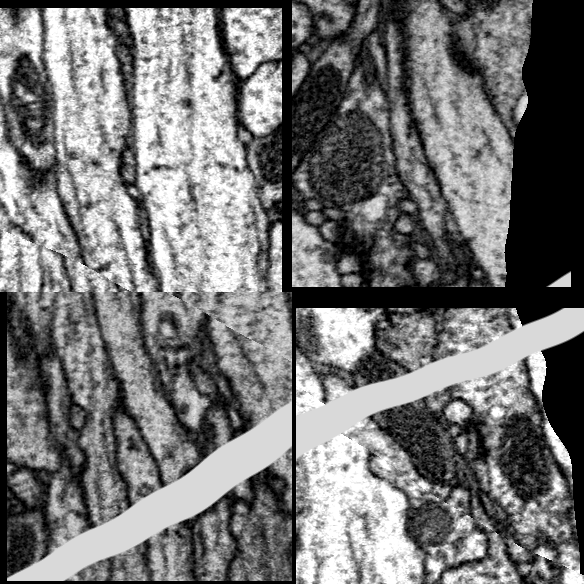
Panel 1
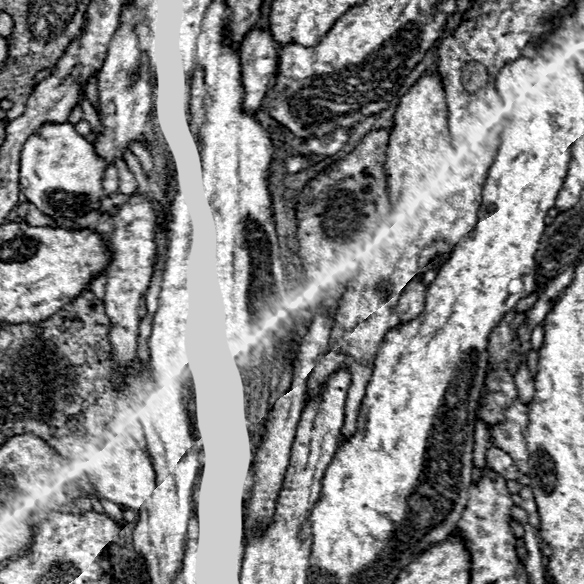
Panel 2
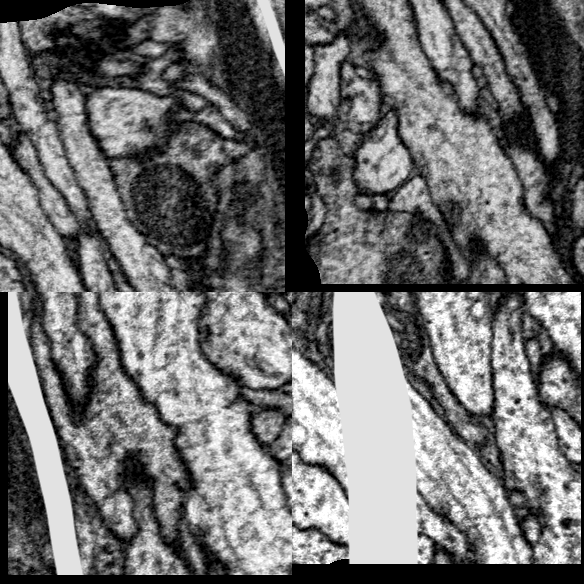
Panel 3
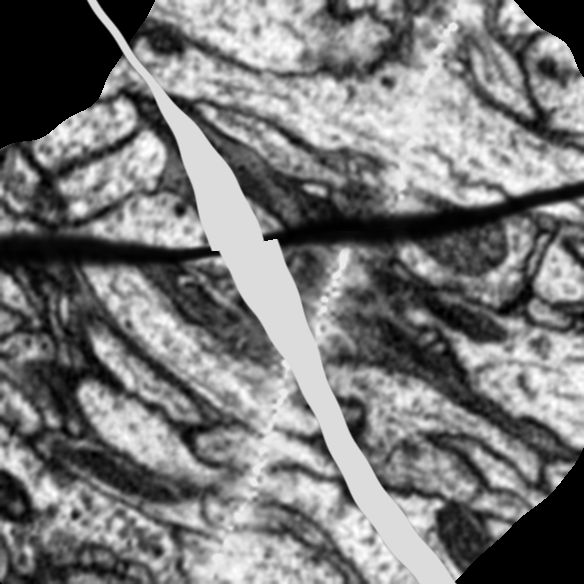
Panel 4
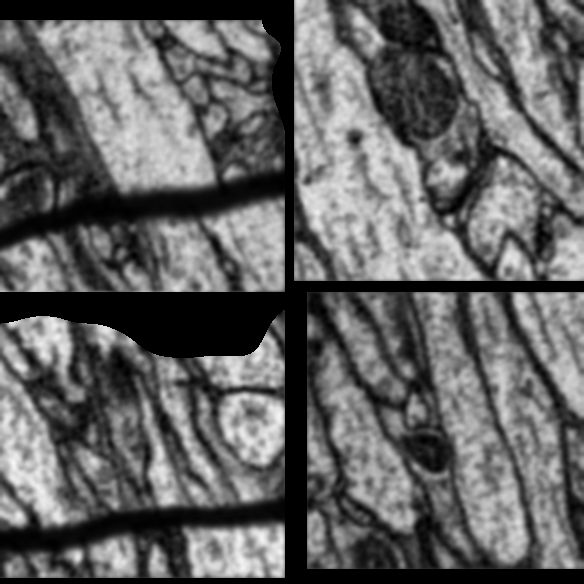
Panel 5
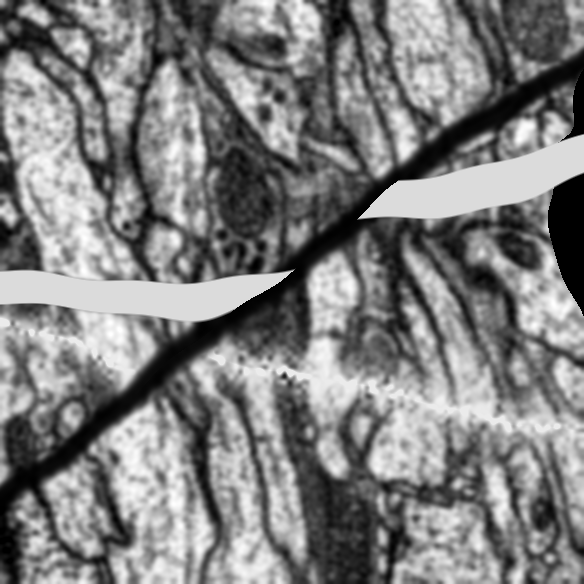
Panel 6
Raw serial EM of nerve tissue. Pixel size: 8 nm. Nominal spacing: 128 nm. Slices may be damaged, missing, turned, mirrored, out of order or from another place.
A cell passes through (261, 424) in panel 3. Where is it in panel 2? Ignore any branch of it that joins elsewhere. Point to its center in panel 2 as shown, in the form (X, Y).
(499, 462)

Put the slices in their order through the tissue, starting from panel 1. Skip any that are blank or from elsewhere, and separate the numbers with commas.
1, 5, 4, 3, 6, 2

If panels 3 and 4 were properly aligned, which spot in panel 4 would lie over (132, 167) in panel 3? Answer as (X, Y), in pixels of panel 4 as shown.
(505, 245)

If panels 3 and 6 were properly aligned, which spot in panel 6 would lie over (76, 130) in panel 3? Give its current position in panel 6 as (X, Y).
(463, 461)

